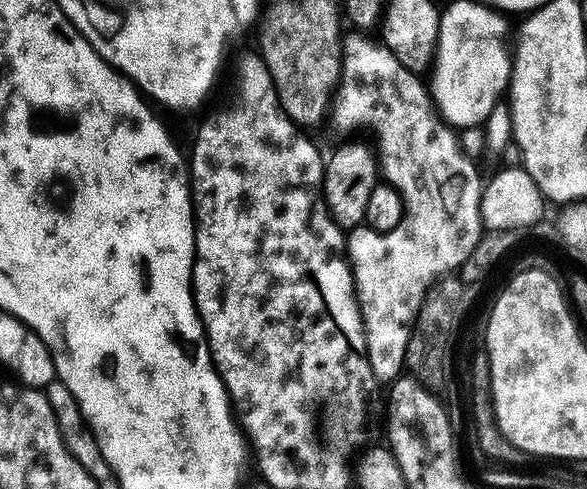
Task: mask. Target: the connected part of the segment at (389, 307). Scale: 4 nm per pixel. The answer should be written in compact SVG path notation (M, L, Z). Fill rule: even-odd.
M347 35L342 41L342 83L336 93L335 100L332 104L332 120L334 116L334 124L342 132L350 132L353 128L364 123L365 120L371 120L374 128L378 131L378 144L376 143L376 154L380 159L380 172L384 177L385 183L390 184L402 196L404 202L404 215L400 218L400 222L395 226L392 234L370 234L367 235L366 245L363 246L362 252L351 251L348 259L354 274L354 287L358 294L358 305L362 311L362 321L364 322L364 330L366 331L366 353L368 354L368 362L374 371L375 381L393 382L403 375L406 368L406 351L408 350L408 342L410 335L414 329L414 320L418 317L418 311L422 305L424 294L429 290L430 285L439 277L453 273L455 270L461 269L462 264L469 258L478 246L478 241L484 235L484 225L482 223L482 215L480 214L480 202L482 201L482 190L484 187L483 177L478 177L478 168L473 159L470 159L462 152L462 146L459 144L459 137L456 135L455 129L447 124L439 115L437 108L432 103L432 97L428 91L427 85L424 83L423 77L417 72L409 72L407 68L401 64L396 56L386 49L381 43L373 44L370 40L365 40L362 36Z

